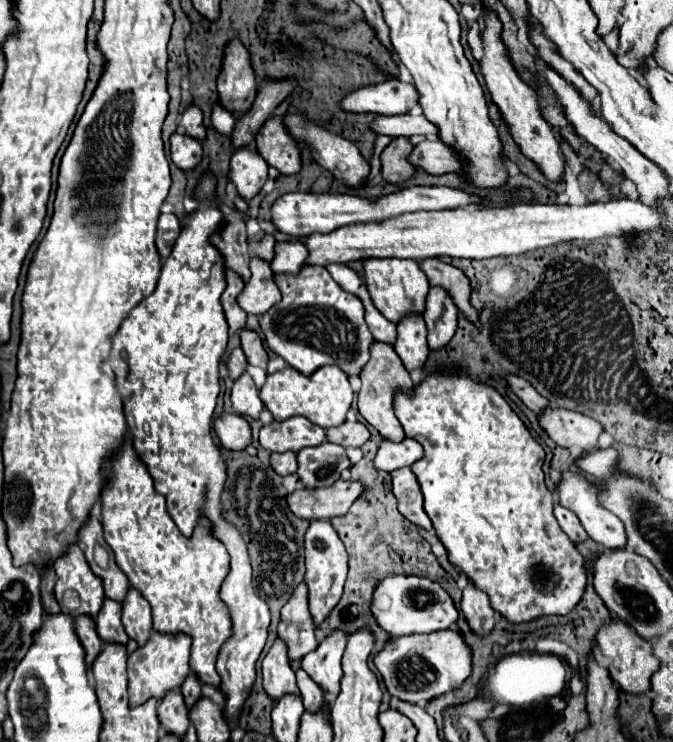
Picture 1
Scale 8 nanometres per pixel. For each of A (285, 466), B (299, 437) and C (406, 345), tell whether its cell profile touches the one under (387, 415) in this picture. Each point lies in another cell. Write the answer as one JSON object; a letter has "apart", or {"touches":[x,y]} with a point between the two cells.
{"A":"apart","B":"apart","C":{"touches":[400,359]}}

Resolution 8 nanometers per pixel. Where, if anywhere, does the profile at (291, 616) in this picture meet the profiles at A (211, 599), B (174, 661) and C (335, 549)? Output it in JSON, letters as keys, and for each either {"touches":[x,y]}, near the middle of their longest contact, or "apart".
{"A":"apart","B":"apart","C":{"touches":[312,618]}}

